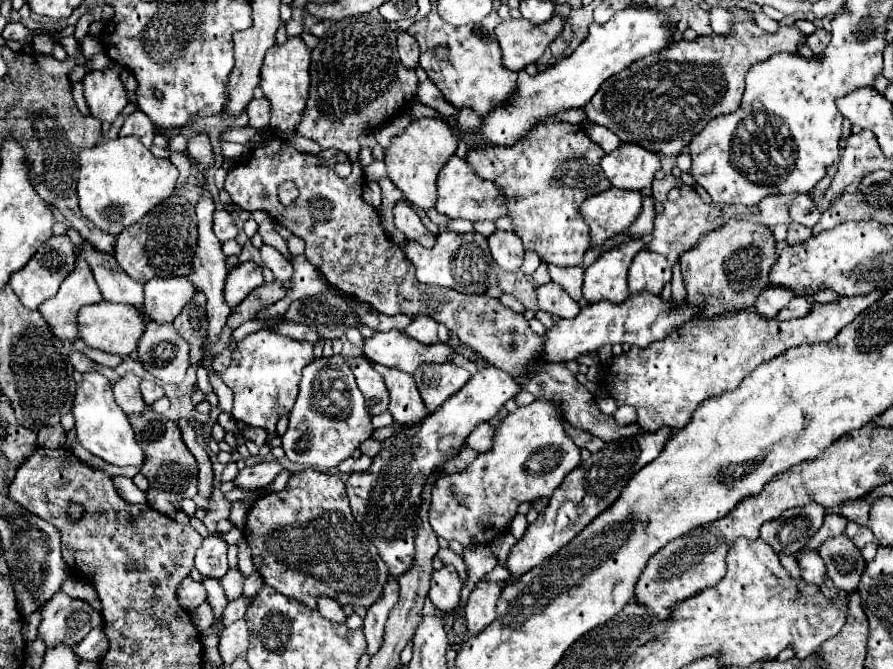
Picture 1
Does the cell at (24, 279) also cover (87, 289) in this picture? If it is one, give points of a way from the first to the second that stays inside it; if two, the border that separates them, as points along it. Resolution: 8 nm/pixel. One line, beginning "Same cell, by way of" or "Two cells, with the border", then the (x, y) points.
Two cells, with the border (39, 309), (45, 300), (49, 300), (49, 298), (53, 298), (57, 294), (63, 280), (66, 280), (69, 274), (74, 272), (77, 260)

